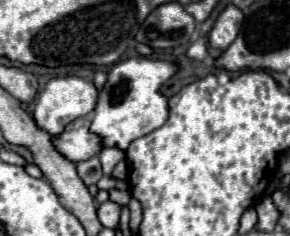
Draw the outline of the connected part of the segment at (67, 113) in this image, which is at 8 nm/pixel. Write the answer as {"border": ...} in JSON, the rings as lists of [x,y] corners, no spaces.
{"border":[[[55,77],[51,81],[47,81],[47,85],[41,89],[41,93],[37,95],[37,103],[33,109],[33,119],[37,123],[39,129],[47,131],[49,135],[61,135],[63,129],[79,119],[89,115],[95,105],[97,105],[97,89],[89,79],[81,79],[81,77]]]}

